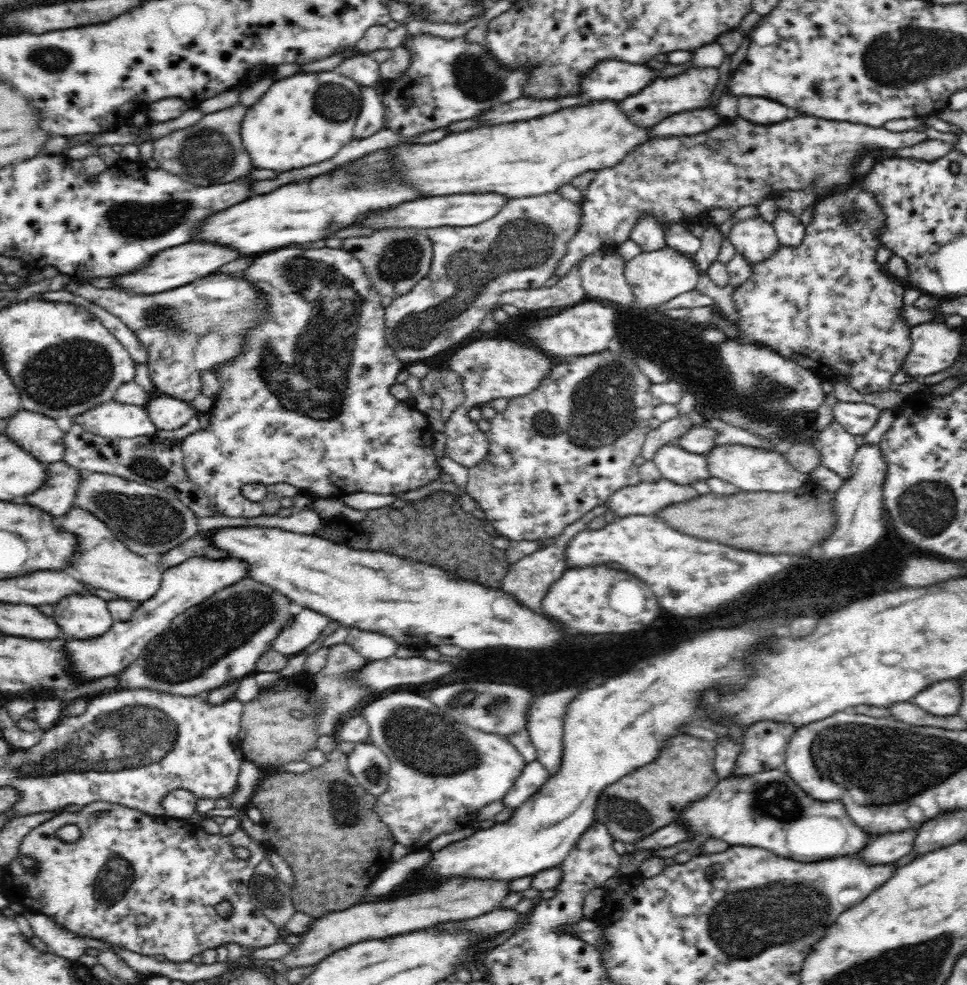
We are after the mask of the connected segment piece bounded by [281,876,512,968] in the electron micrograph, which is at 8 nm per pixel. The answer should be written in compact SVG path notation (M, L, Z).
M458 876L454 880L444 881L438 890L400 896L396 902L367 899L350 906L347 910L324 913L313 920L309 930L305 932L302 942L297 944L292 952L283 956L282 962L290 968L316 965L329 954L362 942L366 938L403 935L422 930L422 928L430 928L438 922L464 920L464 918L474 918L502 910L504 899L512 892L511 882L512 880L494 880L493 878L470 880L470 878Z

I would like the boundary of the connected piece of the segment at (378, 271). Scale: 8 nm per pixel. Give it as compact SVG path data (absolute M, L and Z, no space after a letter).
M386 228L376 231L368 238L345 238L344 250L352 253L365 268L374 289L383 296L408 294L414 286L424 280L430 270L433 259L431 240L426 237L427 229Z

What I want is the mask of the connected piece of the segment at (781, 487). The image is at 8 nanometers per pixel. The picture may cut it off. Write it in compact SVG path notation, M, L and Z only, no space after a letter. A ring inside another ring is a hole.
M721 444L712 447L704 454L710 477L730 482L742 490L750 492L790 492L800 488L809 473L800 472L789 464L784 453L772 449L763 449L741 444Z

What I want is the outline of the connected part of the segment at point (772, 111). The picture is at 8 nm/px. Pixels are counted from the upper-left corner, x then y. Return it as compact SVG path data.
M740 96L737 102L737 113L750 122L768 125L786 120L791 109L778 101L764 97Z

